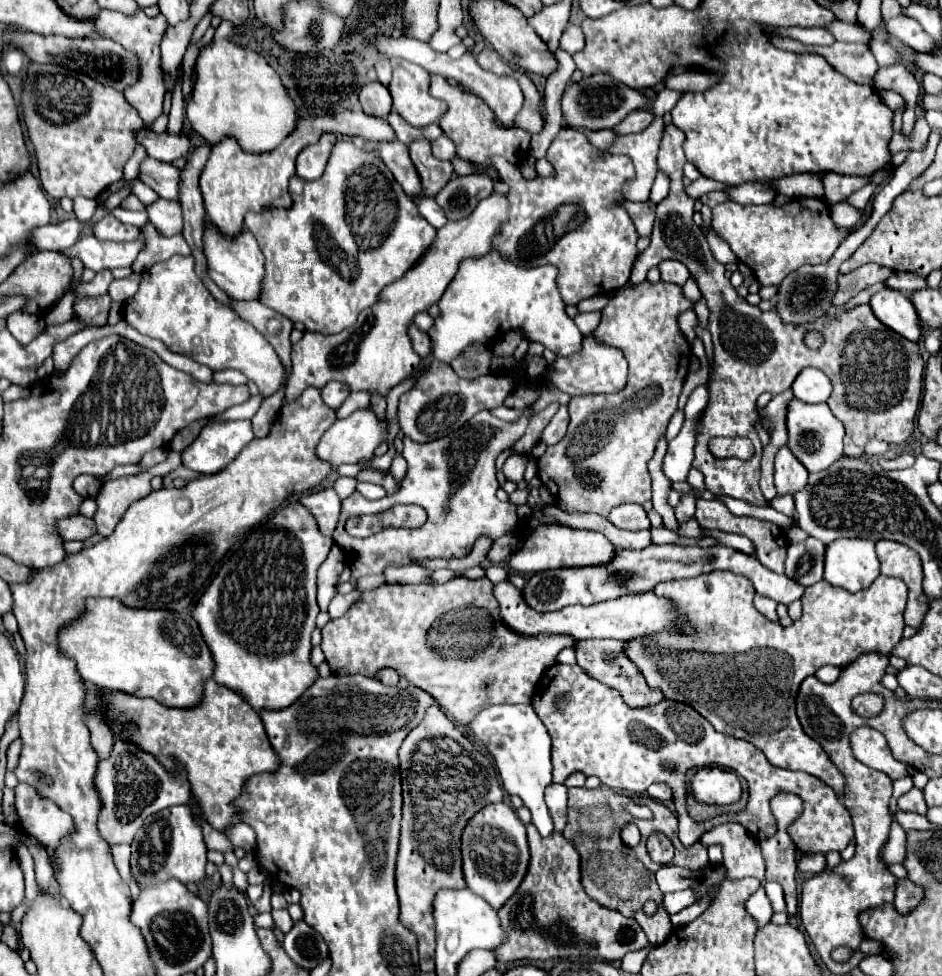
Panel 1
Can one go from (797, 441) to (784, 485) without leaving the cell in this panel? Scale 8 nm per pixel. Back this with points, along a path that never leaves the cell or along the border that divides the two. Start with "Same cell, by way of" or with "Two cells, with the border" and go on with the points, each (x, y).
Two cells, with the border (785, 447), (789, 448), (789, 451), (792, 452), (792, 454), (794, 454), (794, 456), (808, 469), (809, 473)

